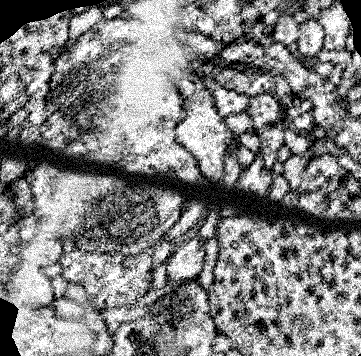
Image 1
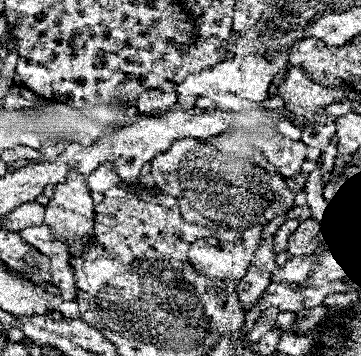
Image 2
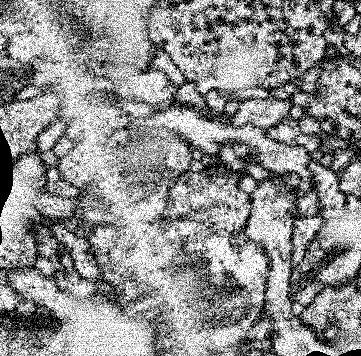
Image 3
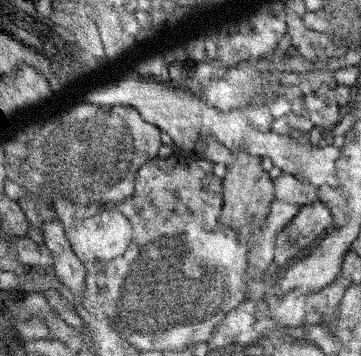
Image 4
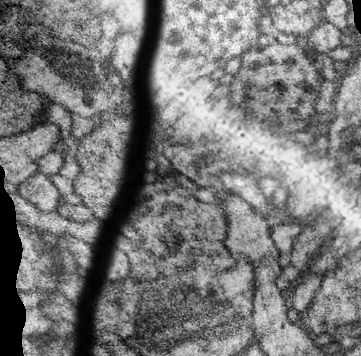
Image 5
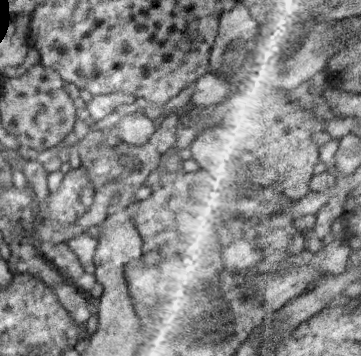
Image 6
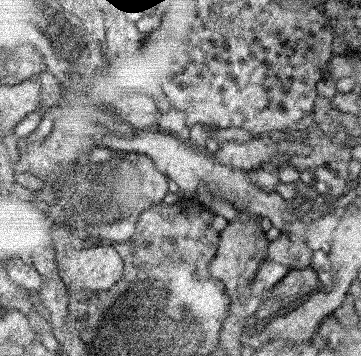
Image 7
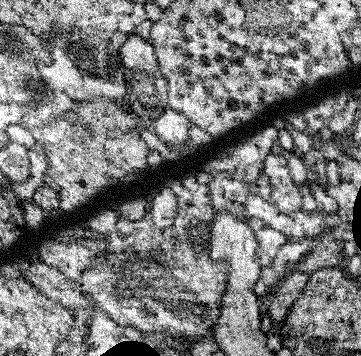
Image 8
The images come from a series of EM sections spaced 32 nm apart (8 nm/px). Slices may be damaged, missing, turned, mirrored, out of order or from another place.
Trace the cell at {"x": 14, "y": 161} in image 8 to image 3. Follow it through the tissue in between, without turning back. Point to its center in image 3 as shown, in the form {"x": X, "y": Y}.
{"x": 31, "y": 165}

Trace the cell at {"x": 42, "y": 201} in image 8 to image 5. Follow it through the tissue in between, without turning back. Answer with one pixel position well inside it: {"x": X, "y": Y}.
{"x": 78, "y": 214}

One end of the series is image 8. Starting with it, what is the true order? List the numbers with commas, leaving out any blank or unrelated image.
8, 6, 5, 1, 3, 7, 4, 2

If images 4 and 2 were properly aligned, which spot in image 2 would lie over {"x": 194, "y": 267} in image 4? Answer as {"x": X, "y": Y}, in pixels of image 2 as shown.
{"x": 128, "y": 288}

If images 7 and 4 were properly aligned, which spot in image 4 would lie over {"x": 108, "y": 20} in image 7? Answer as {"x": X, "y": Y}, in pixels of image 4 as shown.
{"x": 104, "y": 33}

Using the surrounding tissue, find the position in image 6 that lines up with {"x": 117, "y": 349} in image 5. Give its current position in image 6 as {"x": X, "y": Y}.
{"x": 256, "y": 342}

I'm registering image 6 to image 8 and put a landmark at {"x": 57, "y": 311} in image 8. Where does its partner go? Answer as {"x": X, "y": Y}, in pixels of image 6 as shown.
{"x": 289, "y": 341}

